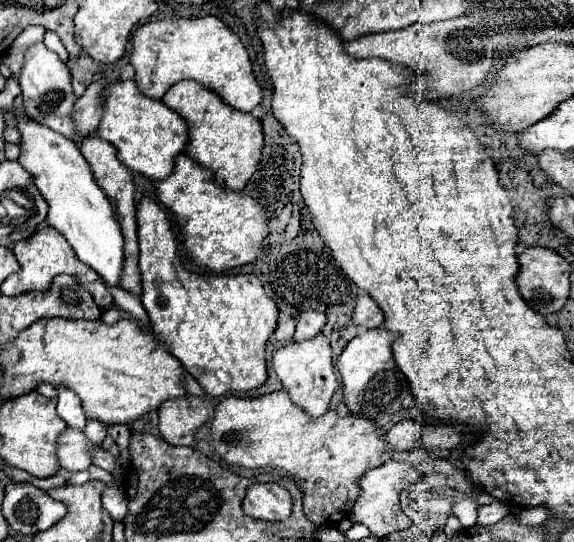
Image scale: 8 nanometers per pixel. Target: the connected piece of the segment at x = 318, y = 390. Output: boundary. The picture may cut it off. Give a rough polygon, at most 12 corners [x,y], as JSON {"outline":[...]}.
{"outline":[[325,335],[289,343],[273,369],[315,419],[339,385]]}

